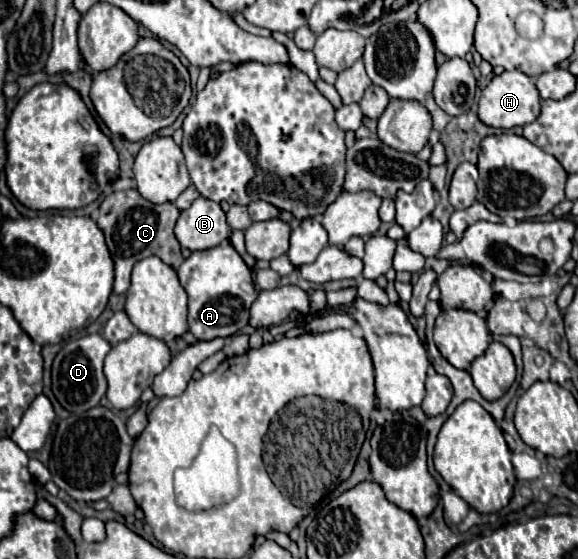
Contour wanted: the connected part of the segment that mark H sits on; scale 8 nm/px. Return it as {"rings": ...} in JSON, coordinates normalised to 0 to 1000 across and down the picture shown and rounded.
{"rings":[[[888,123],[888,127],[870,127],[867,134],[856,134],[849,148],[836,159],[832,177],[829,177],[829,213],[839,224],[860,227],[860,231],[888,231],[894,224],[915,224],[933,209],[936,195],[936,174],[926,152],[926,141]]]}

